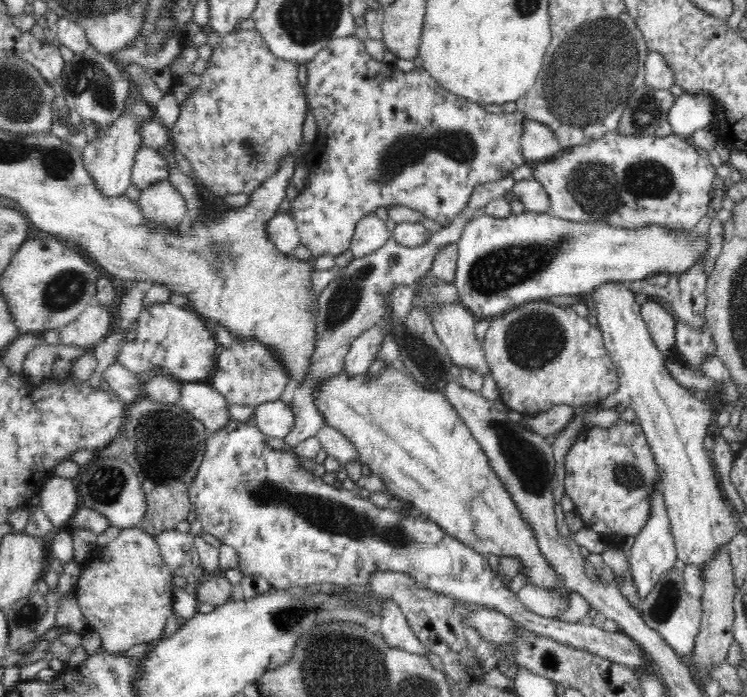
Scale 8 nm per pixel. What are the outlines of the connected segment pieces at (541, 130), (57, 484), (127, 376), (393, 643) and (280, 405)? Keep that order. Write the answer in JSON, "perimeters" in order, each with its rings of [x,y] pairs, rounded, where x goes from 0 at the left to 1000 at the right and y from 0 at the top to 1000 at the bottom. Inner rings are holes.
{"perimeters":[[[[705,171],[696,202],[699,225],[707,231],[728,232],[754,215],[742,189],[731,179],[715,172]]],[[[68,683],[52,704],[55,730],[70,750],[67,769],[87,759],[88,749],[108,727],[102,694],[94,686]]],[[[154,521],[138,535],[141,548],[147,551],[159,570],[170,580],[191,571],[191,548],[174,531]]],[[[523,859],[514,861],[511,897],[506,910],[514,917],[514,923],[522,930],[533,930],[550,935],[556,940],[572,941],[573,933],[554,911],[554,905],[549,902],[544,885],[538,882],[535,871]]],[[[372,574],[341,584],[343,614],[356,627],[380,628],[394,611],[395,597],[386,580]]]]}

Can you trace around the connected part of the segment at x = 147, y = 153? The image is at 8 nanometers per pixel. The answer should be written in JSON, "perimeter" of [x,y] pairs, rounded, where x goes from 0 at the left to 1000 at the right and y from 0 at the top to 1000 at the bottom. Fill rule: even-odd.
{"perimeter":[[[193,208],[185,215],[175,244],[175,261],[187,273],[225,257],[225,235],[212,217]]]}

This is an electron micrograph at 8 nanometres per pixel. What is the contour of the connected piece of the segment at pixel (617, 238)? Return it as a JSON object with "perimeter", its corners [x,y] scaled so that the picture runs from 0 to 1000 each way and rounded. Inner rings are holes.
{"perimeter":[[[701,303],[700,306],[701,307],[685,306],[680,313],[661,313],[641,306],[632,317],[624,321],[616,344],[612,347],[613,370],[610,396],[608,396],[606,407],[612,413],[614,430],[633,452],[645,455],[667,453],[667,451],[677,449],[680,445],[693,438],[710,432],[731,430],[740,425],[788,425],[795,413],[801,413],[801,410],[806,410],[806,407],[814,407],[814,405],[819,407],[842,407],[851,405],[851,402],[862,402],[862,399],[867,399],[867,396],[878,396],[878,393],[910,396],[910,393],[916,393],[921,385],[926,385],[932,376],[937,376],[940,370],[945,373],[948,356],[950,356],[946,336],[930,339],[932,334],[929,331],[926,334],[909,333],[908,330],[893,330],[892,327],[885,327],[885,324],[865,324],[865,327],[845,330],[843,327],[826,327],[825,324],[818,324],[806,316],[798,316],[798,319],[764,319],[763,316],[744,313],[735,304],[716,306],[712,303]]]}

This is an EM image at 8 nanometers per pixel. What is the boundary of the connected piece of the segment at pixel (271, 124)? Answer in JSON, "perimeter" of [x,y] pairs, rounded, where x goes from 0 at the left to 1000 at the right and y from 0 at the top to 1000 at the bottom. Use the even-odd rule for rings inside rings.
{"perimeter":[[[311,40],[303,52],[295,55],[289,69],[285,69],[284,79],[277,90],[277,98],[266,109],[268,122],[252,138],[252,143],[241,151],[241,166],[233,178],[233,184],[226,188],[233,211],[249,225],[249,230],[257,237],[257,244],[262,247],[264,255],[270,261],[274,270],[282,273],[288,281],[299,283],[303,278],[332,278],[345,270],[356,257],[369,250],[369,244],[376,238],[376,234],[388,224],[395,222],[404,205],[407,174],[411,166],[412,155],[408,141],[408,132],[402,125],[399,116],[399,92],[391,88],[382,88],[371,80],[367,80],[361,70],[356,66],[353,56],[347,50],[347,46],[340,40],[315,42]]]}

